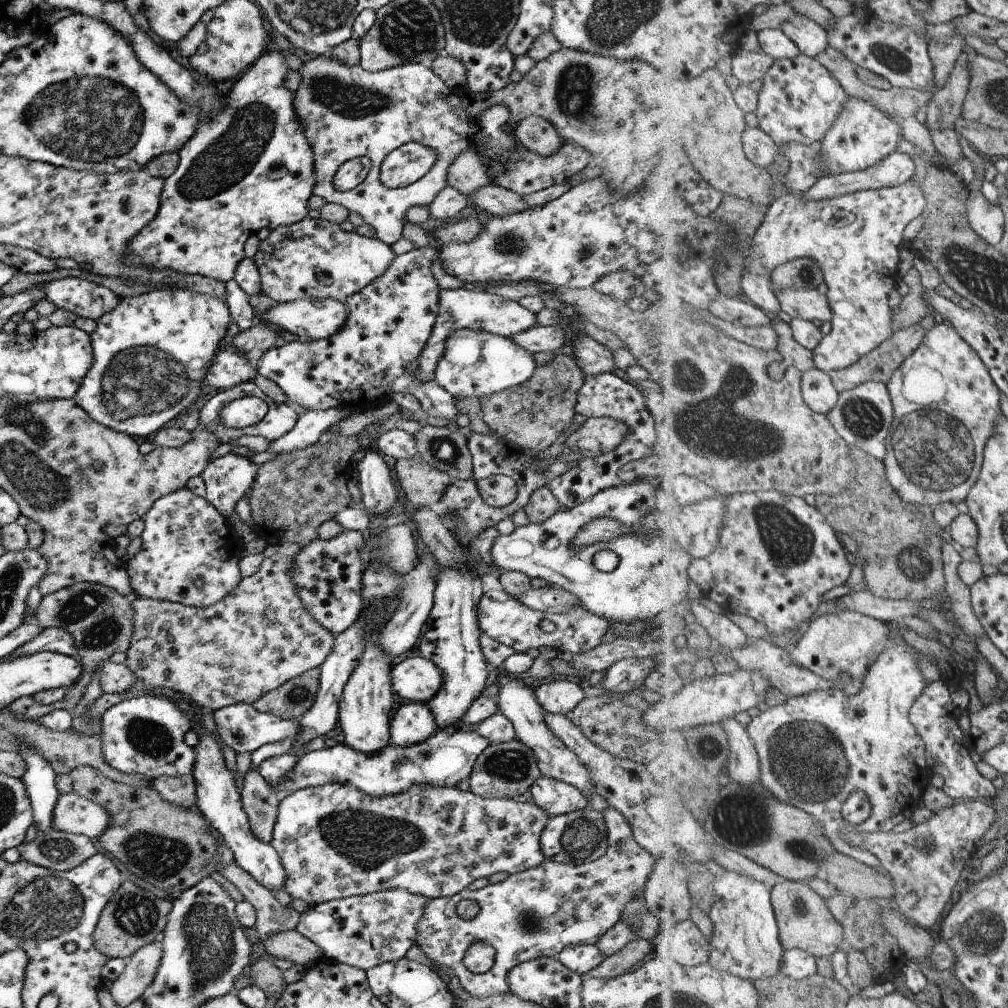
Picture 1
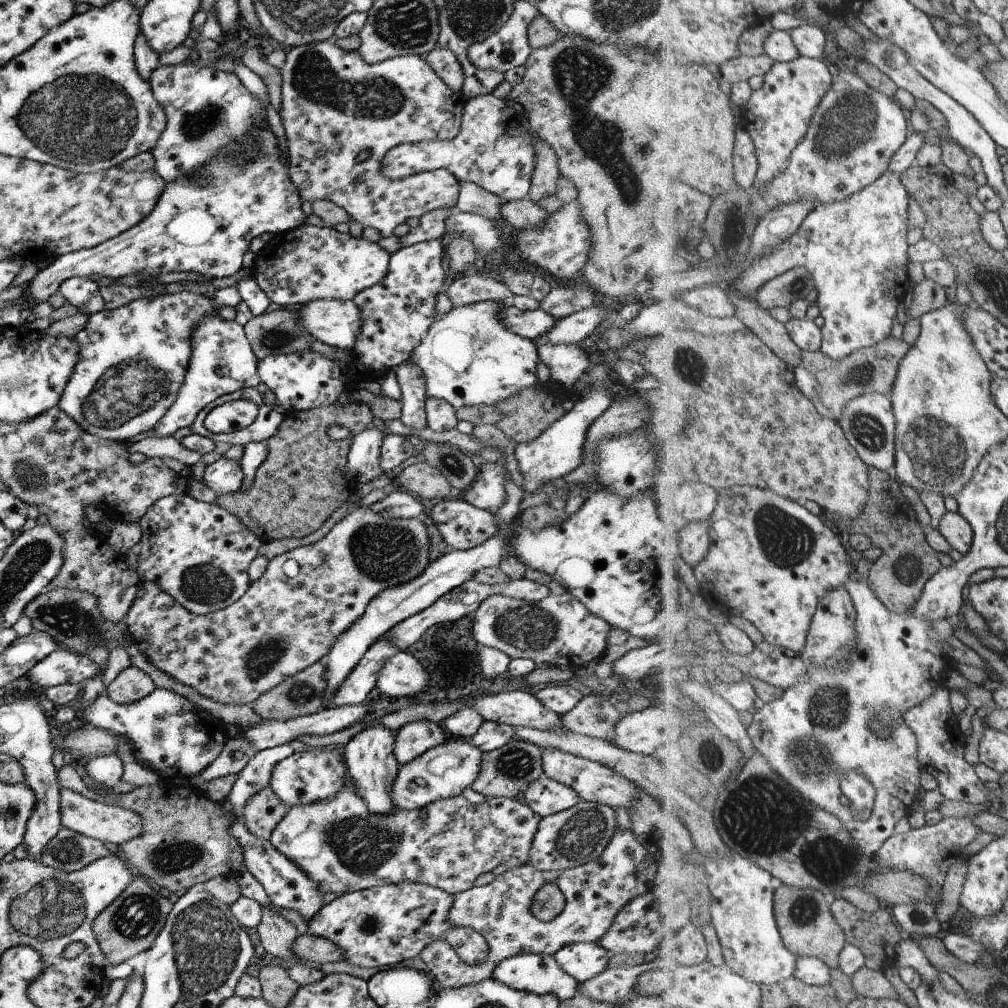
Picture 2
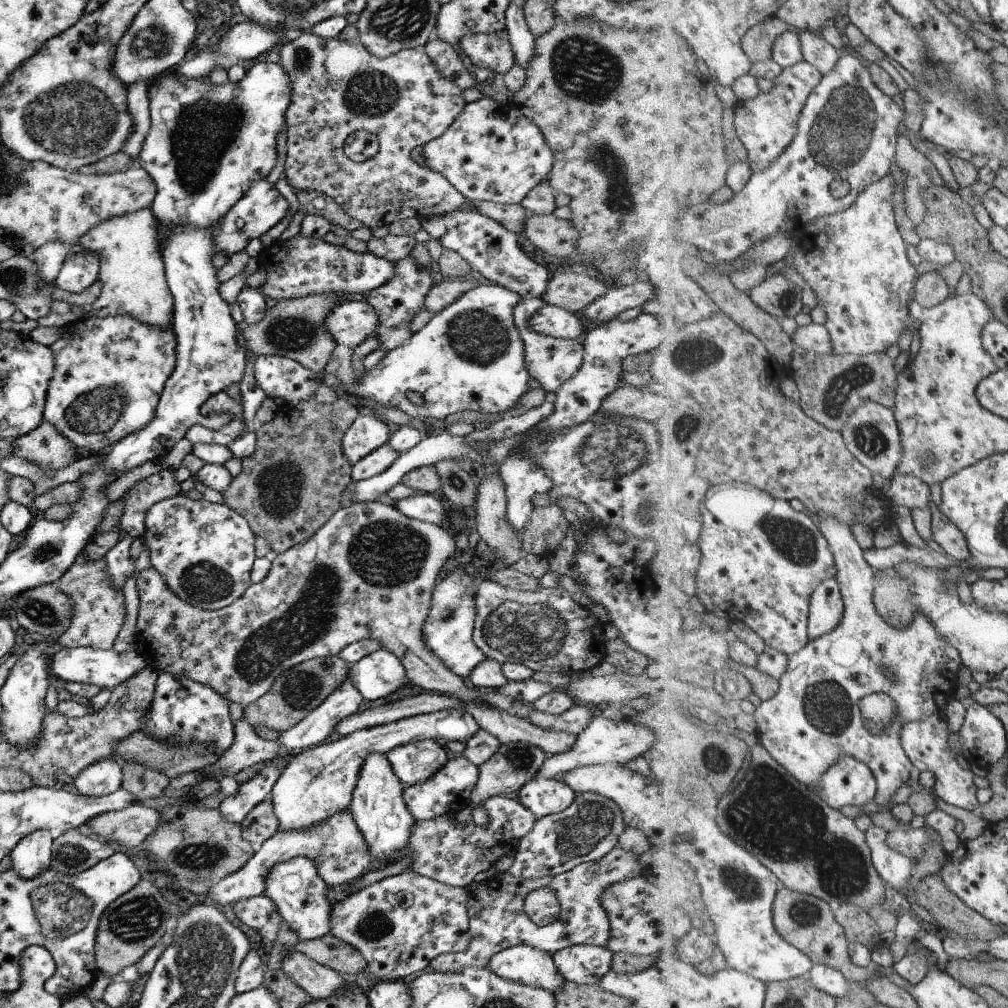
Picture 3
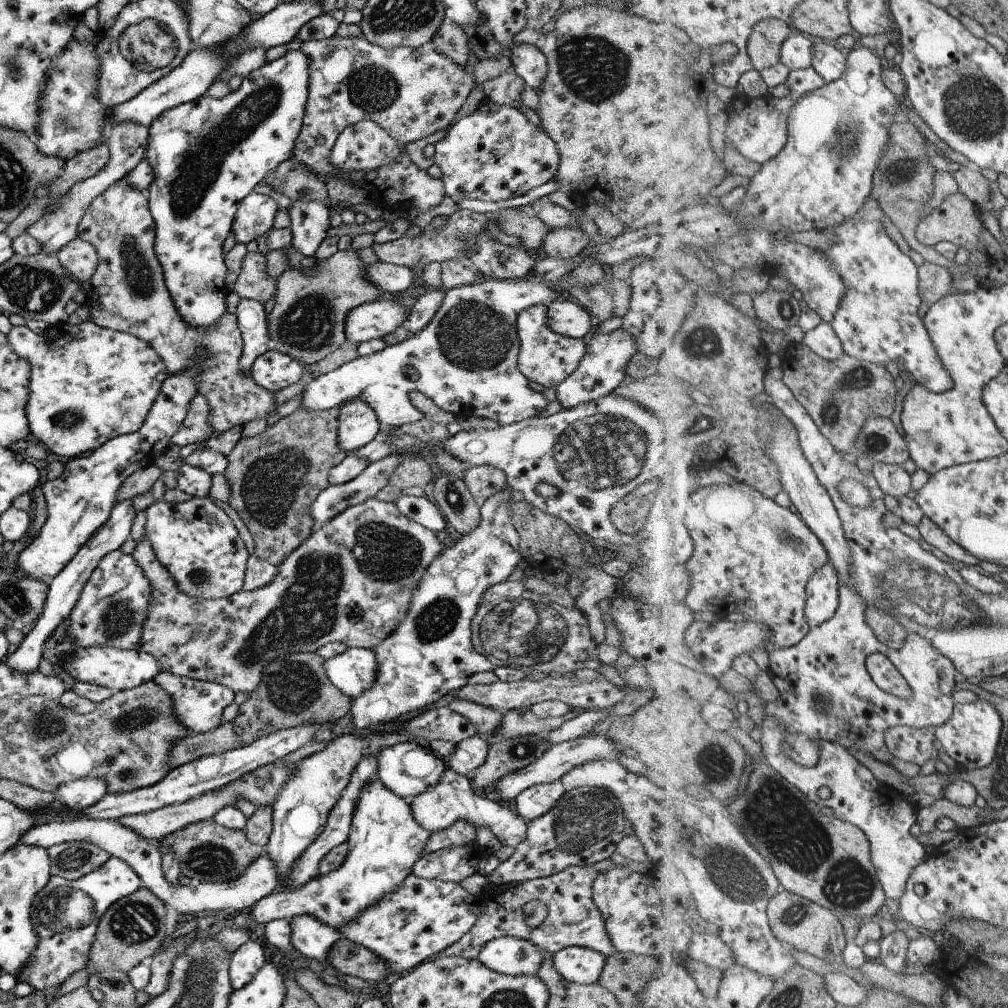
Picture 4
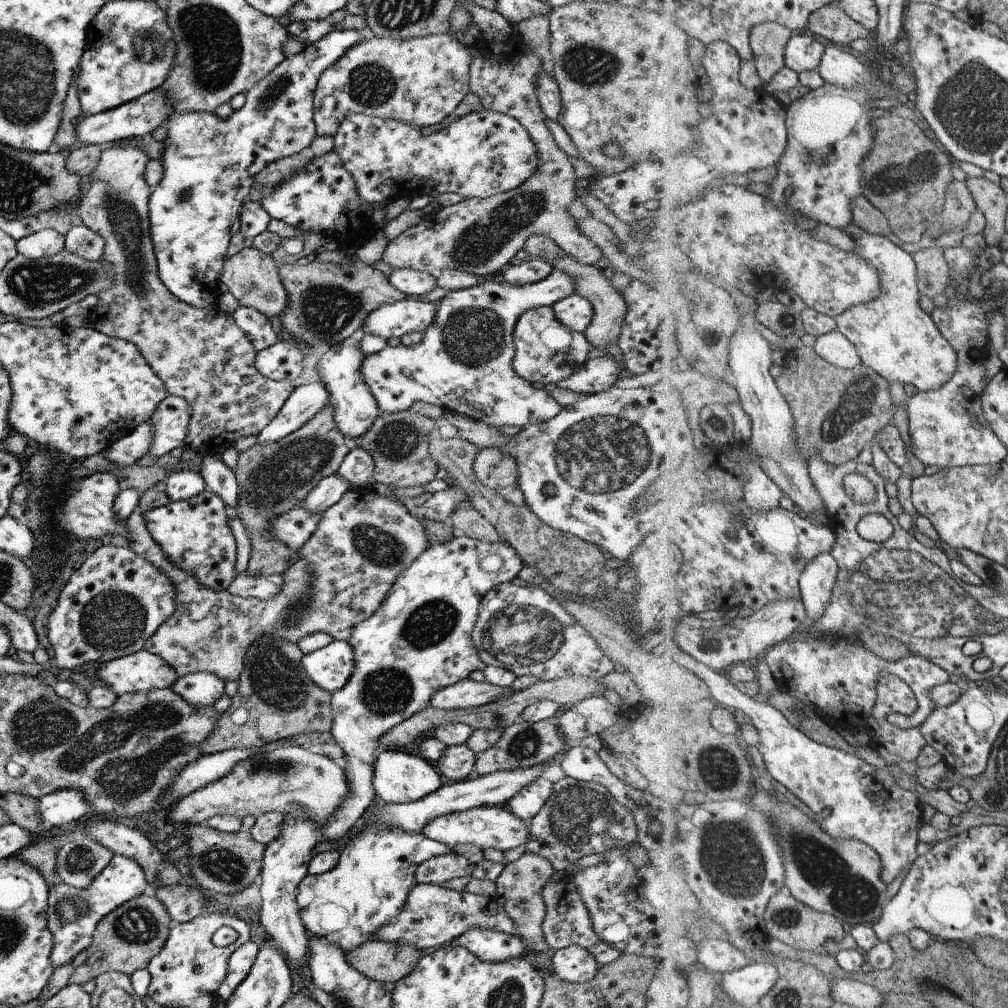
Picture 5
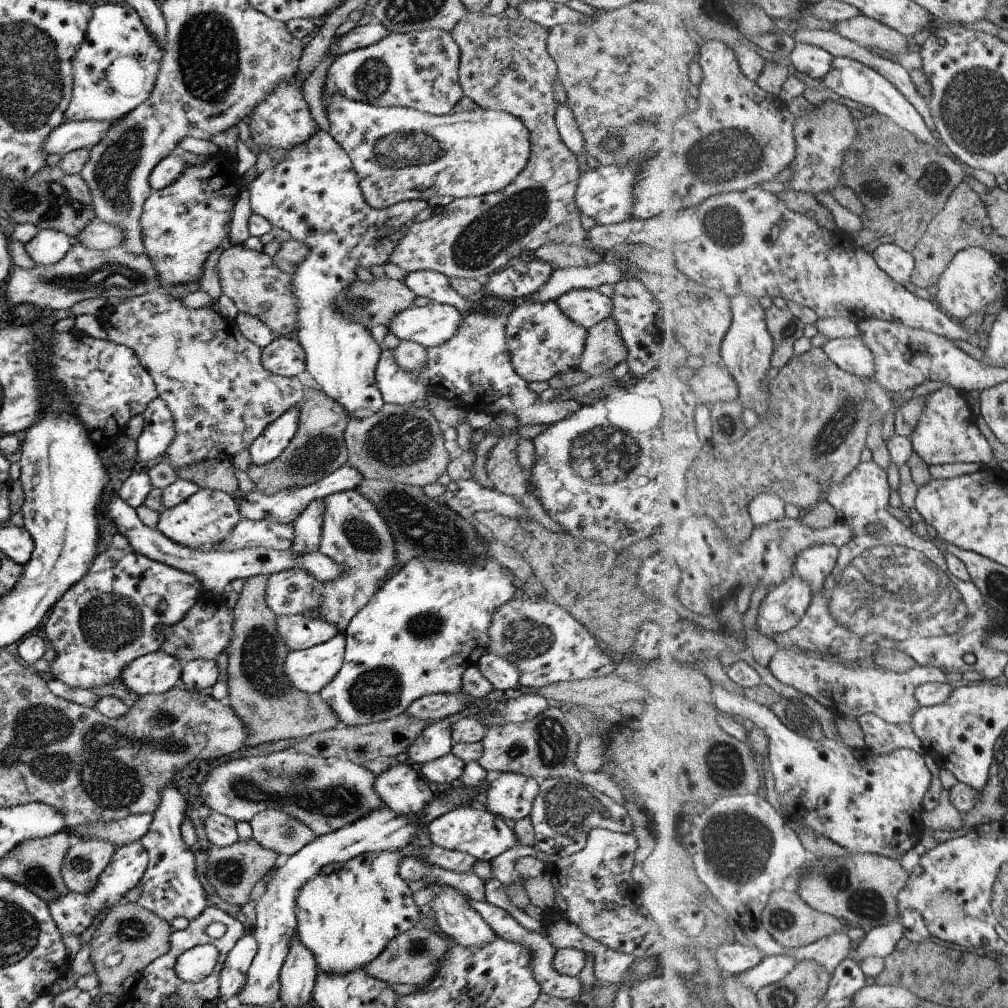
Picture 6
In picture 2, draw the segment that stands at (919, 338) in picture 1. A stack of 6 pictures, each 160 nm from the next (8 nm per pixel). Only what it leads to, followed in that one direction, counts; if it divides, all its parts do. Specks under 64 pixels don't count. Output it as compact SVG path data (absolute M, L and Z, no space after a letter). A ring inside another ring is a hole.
M889 337L883 343L879 343L871 348L862 348L845 359L834 361L823 351L804 351L803 365L812 373L818 376L822 382L822 398L813 401L822 415L827 415L832 419L839 420L843 417L847 404L858 396L867 393L883 393L891 396L896 379L898 378L897 368L911 350L911 346L902 338Z

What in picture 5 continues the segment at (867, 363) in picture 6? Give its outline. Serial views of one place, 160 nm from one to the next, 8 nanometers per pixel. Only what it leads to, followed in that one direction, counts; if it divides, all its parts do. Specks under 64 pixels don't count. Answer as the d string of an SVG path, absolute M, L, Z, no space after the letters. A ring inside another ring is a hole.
M839 330L818 337L813 347L833 365L843 368L864 366L858 348Z

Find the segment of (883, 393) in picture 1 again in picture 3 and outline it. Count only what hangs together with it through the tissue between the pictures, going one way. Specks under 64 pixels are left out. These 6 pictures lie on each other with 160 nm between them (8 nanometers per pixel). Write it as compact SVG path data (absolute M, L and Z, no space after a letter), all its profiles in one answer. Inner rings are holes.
M867 401L851 413L848 423L844 426L842 435L846 438L851 452L872 472L885 478L893 478L904 455L901 446L900 426L894 409L890 409L877 401Z

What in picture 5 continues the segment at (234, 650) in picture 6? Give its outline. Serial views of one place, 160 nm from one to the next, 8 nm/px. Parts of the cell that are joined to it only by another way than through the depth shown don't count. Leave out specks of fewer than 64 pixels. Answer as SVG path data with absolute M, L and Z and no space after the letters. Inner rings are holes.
M327 405L305 421L303 428L295 429L289 436L273 443L256 442L237 452L233 472L238 493L234 508L250 540L250 557L245 571L254 578L282 574L293 552L270 537L270 522L299 506L319 480L335 473L349 449L349 442L335 428L332 407ZM260 637L251 643L244 653L242 671L237 680L237 693L231 698L228 709L220 714L214 729L198 744L198 751L208 755L237 747L261 747L273 740L287 739L303 732L319 731L328 736L332 725L331 693L319 688L309 678L301 664L303 655L296 644L284 640Z

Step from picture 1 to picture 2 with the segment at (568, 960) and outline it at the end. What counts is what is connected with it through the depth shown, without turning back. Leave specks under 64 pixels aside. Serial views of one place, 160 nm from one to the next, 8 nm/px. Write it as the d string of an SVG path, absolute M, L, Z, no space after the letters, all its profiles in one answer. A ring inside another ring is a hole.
M573 943L561 947L553 958L579 984L607 968L609 952L595 943Z

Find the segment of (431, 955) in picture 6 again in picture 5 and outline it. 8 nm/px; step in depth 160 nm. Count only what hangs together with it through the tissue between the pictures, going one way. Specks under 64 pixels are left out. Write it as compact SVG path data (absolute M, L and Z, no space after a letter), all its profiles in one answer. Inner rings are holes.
M368 940L346 952L344 957L363 976L380 983L394 983L407 976L423 954L401 943Z

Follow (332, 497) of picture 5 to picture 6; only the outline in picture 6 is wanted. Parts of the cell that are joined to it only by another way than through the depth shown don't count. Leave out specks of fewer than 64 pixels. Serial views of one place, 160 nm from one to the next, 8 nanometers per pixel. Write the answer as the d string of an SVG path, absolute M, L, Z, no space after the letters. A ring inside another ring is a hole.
M321 499L311 500L307 508L295 518L293 536L289 552L293 554L309 554L319 548L320 529L322 528L323 502Z

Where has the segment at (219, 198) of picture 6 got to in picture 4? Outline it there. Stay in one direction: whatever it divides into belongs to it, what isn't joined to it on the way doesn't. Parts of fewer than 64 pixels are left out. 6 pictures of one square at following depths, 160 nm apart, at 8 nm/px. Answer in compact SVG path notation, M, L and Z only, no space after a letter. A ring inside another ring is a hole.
M292 47L289 48L283 56L274 61L265 62L259 68L249 72L244 76L237 90L229 91L227 95L221 99L215 99L207 94L201 95L195 100L184 102L173 108L164 110L157 115L148 124L148 135L146 140L144 158L151 167L152 176L150 185L146 190L148 198L148 209L154 222L154 251L159 261L162 275L164 278L164 286L171 297L173 306L185 324L191 328L207 328L213 327L217 319L226 312L225 297L227 291L224 289L224 275L226 274L226 266L224 258L221 256L221 244L227 234L229 234L234 212L237 210L239 201L253 190L253 186L259 181L264 180L267 172L271 172L278 164L290 158L291 149L293 148L295 137L299 132L300 126L303 124L304 104L307 98L308 85L308 58L299 50Z

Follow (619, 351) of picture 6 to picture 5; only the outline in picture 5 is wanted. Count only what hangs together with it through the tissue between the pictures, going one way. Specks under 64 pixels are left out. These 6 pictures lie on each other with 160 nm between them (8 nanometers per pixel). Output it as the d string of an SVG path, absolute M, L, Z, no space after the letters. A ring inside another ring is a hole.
M561 255L551 264L553 268L574 278L573 293L582 296L591 303L594 316L583 334L591 346L592 353L600 353L603 347L608 346L606 344L609 342L616 344L616 336L618 335L622 318L626 313L626 304L623 297L609 283L608 278L602 274L602 270L596 269L593 265L582 265L569 255Z

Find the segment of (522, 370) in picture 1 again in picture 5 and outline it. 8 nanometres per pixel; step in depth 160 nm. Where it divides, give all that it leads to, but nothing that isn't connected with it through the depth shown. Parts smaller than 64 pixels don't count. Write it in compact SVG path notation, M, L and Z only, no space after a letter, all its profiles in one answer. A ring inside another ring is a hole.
M553 268L553 270L543 279L534 283L527 283L522 285L512 285L508 282L497 282L497 280L482 280L475 286L449 291L436 303L436 311L433 320L430 325L424 330L422 339L413 346L405 346L403 344L390 347L386 345L381 350L365 355L364 359L359 365L360 379L367 385L371 396L375 399L377 408L380 414L386 413L398 413L406 411L410 406L417 401L423 401L426 403L440 406L445 412L456 413L457 415L467 416L468 419L478 420L487 424L487 426L499 427L499 426L519 426L524 427L528 424L542 423L549 420L552 416L555 416L561 407L553 400L553 397L543 389L535 389L531 387L531 383L517 376L512 367L512 358L514 357L514 344L512 341L512 332L516 325L517 319L526 310L537 308L538 306L551 306L554 302L561 300L563 297L570 295L574 292L574 278L569 275L563 274L560 270ZM321 382L295 387L275 418L264 426L257 436L257 443L273 443L293 432L316 412L329 405L326 386Z

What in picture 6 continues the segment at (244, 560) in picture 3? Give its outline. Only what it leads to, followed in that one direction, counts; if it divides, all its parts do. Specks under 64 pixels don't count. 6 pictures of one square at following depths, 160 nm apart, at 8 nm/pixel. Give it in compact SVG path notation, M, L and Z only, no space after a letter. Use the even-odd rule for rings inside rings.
M201 490L183 500L180 504L159 512L159 521L155 529L174 544L192 550L211 551L221 538L225 538L231 528L239 522L239 512L234 498L219 490Z

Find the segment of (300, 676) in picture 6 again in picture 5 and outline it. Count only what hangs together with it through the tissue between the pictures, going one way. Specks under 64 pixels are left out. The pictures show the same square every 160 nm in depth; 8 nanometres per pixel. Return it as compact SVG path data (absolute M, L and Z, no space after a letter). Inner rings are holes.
M333 640L303 655L301 664L319 688L332 693L343 688L354 671L354 652L347 641Z

